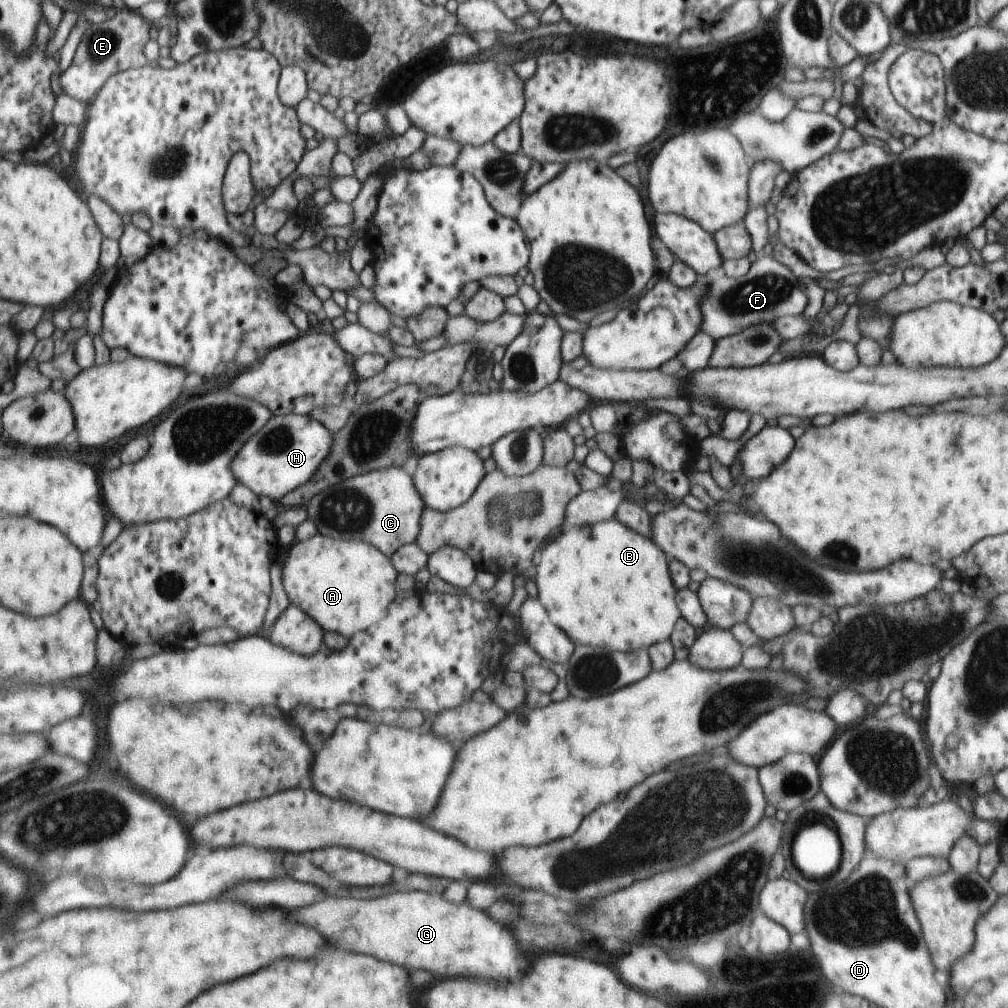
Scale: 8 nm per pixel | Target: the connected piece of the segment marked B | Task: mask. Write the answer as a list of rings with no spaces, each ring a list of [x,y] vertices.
[[[615,518],[589,526],[568,527],[556,535],[555,542],[547,542],[539,550],[537,565],[531,572],[538,590],[537,599],[541,606],[551,610],[551,618],[567,630],[567,638],[576,646],[603,646],[619,652],[647,648],[669,639],[678,622],[677,588],[667,572],[665,554],[657,550],[652,539],[629,530],[630,527]]]

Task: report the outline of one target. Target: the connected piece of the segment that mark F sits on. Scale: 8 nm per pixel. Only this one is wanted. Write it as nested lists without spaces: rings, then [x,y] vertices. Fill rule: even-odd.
[[[767,252],[757,256],[755,262],[739,277],[729,277],[718,267],[710,270],[705,278],[707,298],[701,302],[703,322],[699,326],[699,334],[707,334],[715,340],[739,334],[747,326],[759,322],[772,322],[781,316],[797,316],[807,306],[807,296],[800,290],[801,281]]]

